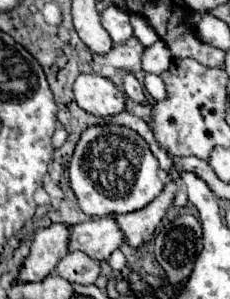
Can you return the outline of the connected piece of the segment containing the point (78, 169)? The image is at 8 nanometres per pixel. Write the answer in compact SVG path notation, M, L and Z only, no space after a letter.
M102 124L86 128L76 144L68 172L82 212L92 218L140 210L164 190L164 184L158 178L158 162L148 150L148 144L124 126Z

